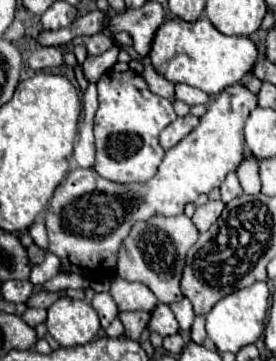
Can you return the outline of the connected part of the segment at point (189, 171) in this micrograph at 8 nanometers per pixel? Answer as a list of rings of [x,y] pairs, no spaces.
[[[232,85],[230,89],[224,89],[214,97],[206,109],[206,113],[200,117],[200,123],[194,131],[190,131],[176,147],[166,151],[164,161],[160,163],[156,175],[146,183],[114,183],[104,177],[100,177],[92,167],[72,169],[66,179],[58,185],[54,191],[54,197],[50,201],[50,207],[46,211],[46,231],[50,239],[50,253],[58,255],[62,261],[62,269],[68,273],[78,273],[90,279],[110,279],[116,273],[116,255],[124,241],[124,237],[130,233],[130,227],[136,221],[146,221],[156,213],[162,215],[180,215],[184,211],[184,205],[194,201],[202,193],[210,193],[214,187],[220,187],[220,183],[226,179],[226,173],[236,171],[236,167],[242,161],[244,155],[244,123],[252,109],[258,107],[258,97],[250,93],[244,85]]]

